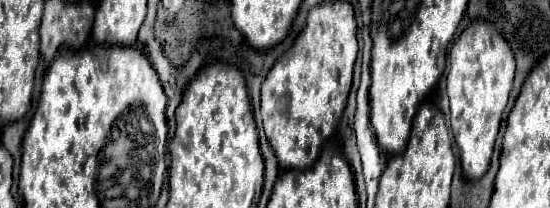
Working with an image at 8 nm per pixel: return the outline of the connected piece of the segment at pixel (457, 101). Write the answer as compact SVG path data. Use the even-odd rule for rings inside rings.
M484 20L474 22L470 28L466 28L450 50L448 74L450 126L460 150L462 176L466 180L480 180L490 168L494 142L500 128L502 112L512 90L512 80L512 50L508 48L508 44L504 44L504 38L496 32L496 28L492 28L492 24L484 24Z

